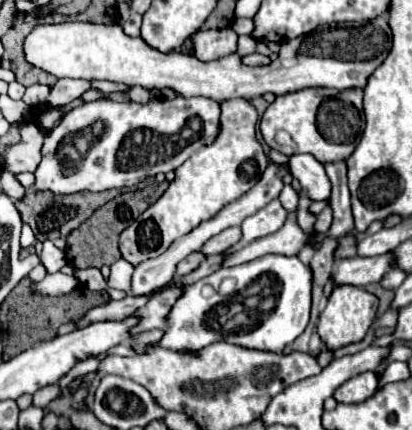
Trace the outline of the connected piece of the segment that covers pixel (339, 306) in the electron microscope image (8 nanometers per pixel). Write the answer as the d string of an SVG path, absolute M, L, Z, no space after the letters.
M337 285L329 297L327 307L323 309L323 313L319 315L319 323L317 323L317 333L323 339L325 347L329 351L341 349L349 343L357 343L367 335L367 329L371 327L375 313L377 313L377 297L367 293L363 287L355 287L355 285Z

